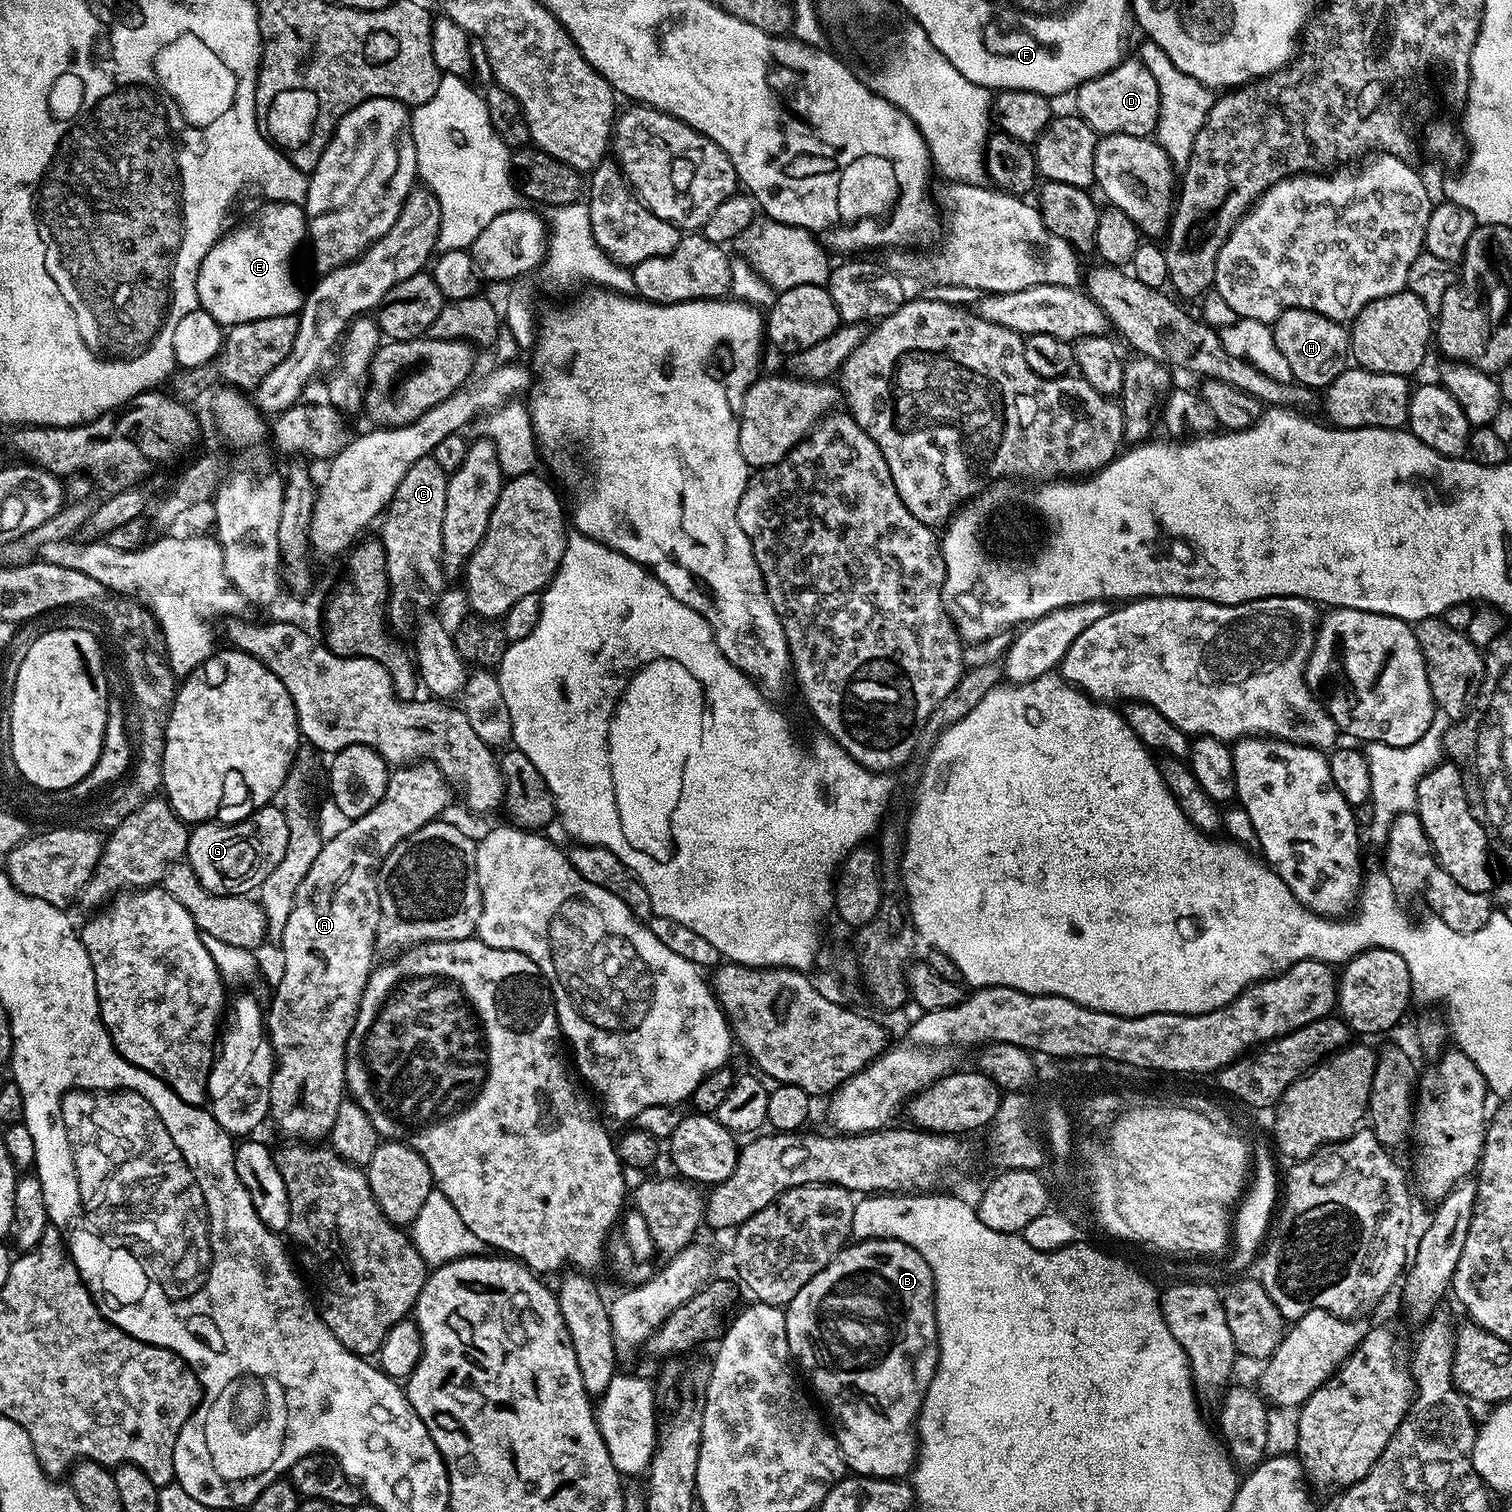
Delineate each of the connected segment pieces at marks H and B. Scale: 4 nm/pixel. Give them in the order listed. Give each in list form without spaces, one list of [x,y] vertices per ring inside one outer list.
[[[1288,308],[1271,325],[1276,345],[1290,362],[1292,380],[1305,388],[1323,390],[1350,364],[1350,332],[1341,321],[1331,320],[1314,310]]]
[[[864,1238],[861,1244],[849,1243],[840,1249],[840,1253],[786,1305],[786,1338],[791,1359],[808,1371],[808,1380],[812,1388],[828,1403],[832,1416],[836,1419],[834,1435],[844,1455],[844,1463],[857,1476],[878,1476],[881,1478],[904,1478],[913,1471],[918,1451],[918,1437],[914,1427],[922,1402],[926,1398],[926,1390],[936,1373],[940,1351],[938,1350],[938,1326],[936,1325],[936,1291],[930,1266],[926,1266],[926,1258],[918,1254],[910,1246],[891,1238]]]

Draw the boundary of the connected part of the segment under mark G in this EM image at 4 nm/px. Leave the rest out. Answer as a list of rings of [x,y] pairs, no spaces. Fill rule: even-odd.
[[[265,806],[251,814],[253,816],[237,824],[209,822],[197,824],[189,831],[186,861],[208,892],[234,896],[255,893],[262,882],[270,878],[271,871],[283,861],[289,837],[283,807]]]

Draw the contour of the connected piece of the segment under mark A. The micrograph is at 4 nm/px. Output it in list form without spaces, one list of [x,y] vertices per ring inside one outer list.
[[[417,762],[407,766],[400,766],[395,769],[388,777],[386,794],[382,794],[382,802],[374,806],[374,810],[366,810],[357,820],[348,820],[345,828],[341,832],[336,832],[332,837],[325,839],[321,846],[321,852],[318,858],[314,859],[314,864],[310,866],[306,876],[298,886],[297,896],[294,898],[293,909],[290,911],[290,918],[287,919],[278,948],[284,951],[284,969],[280,972],[280,981],[276,984],[276,993],[272,996],[272,1005],[269,1003],[266,1008],[266,1023],[268,1026],[268,1041],[272,1044],[272,1050],[276,1054],[276,1068],[272,1072],[272,1081],[270,1082],[270,1113],[271,1123],[276,1123],[282,1131],[296,1142],[318,1142],[322,1136],[327,1137],[334,1126],[334,1118],[338,1118],[338,1106],[346,1098],[346,1089],[344,1087],[344,1050],[348,1047],[348,1039],[352,1033],[352,1027],[356,1021],[356,1011],[360,1005],[360,999],[364,993],[364,987],[368,981],[368,975],[374,967],[374,959],[377,955],[376,950],[376,931],[380,926],[380,899],[378,898],[378,870],[382,862],[414,830],[422,830],[422,826],[432,823],[433,820],[441,819],[444,807],[448,804],[448,792],[450,785],[444,776],[438,770],[438,766]]]

